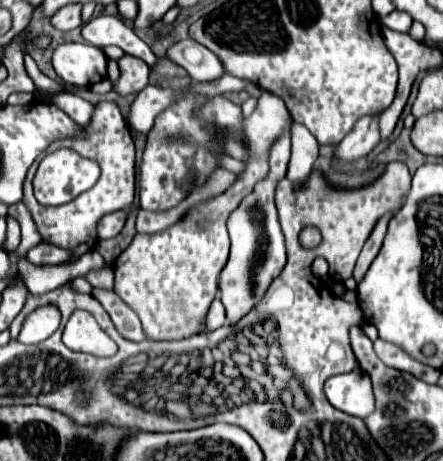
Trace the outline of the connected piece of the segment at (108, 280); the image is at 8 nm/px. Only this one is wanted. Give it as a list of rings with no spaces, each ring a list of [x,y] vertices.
[[[105,267],[101,271],[93,271],[87,275],[89,283],[93,287],[99,287],[99,289],[113,289],[113,269],[111,267]]]

